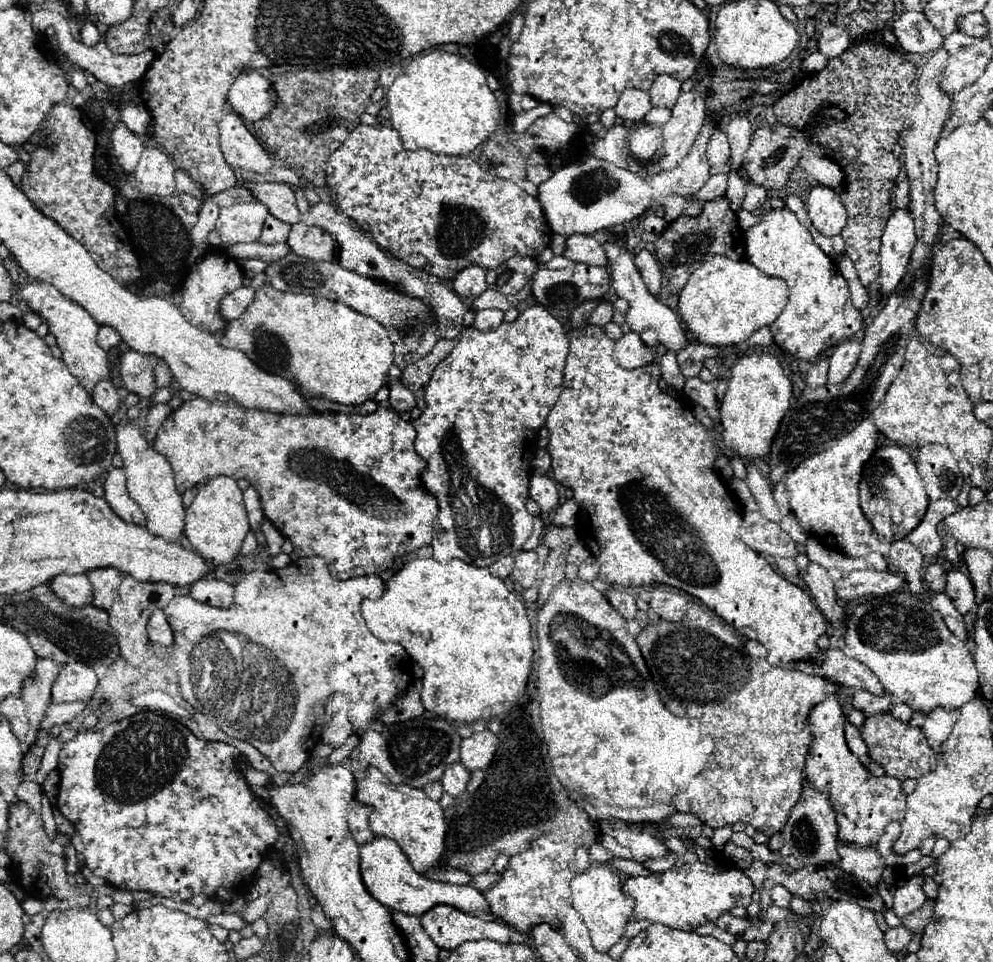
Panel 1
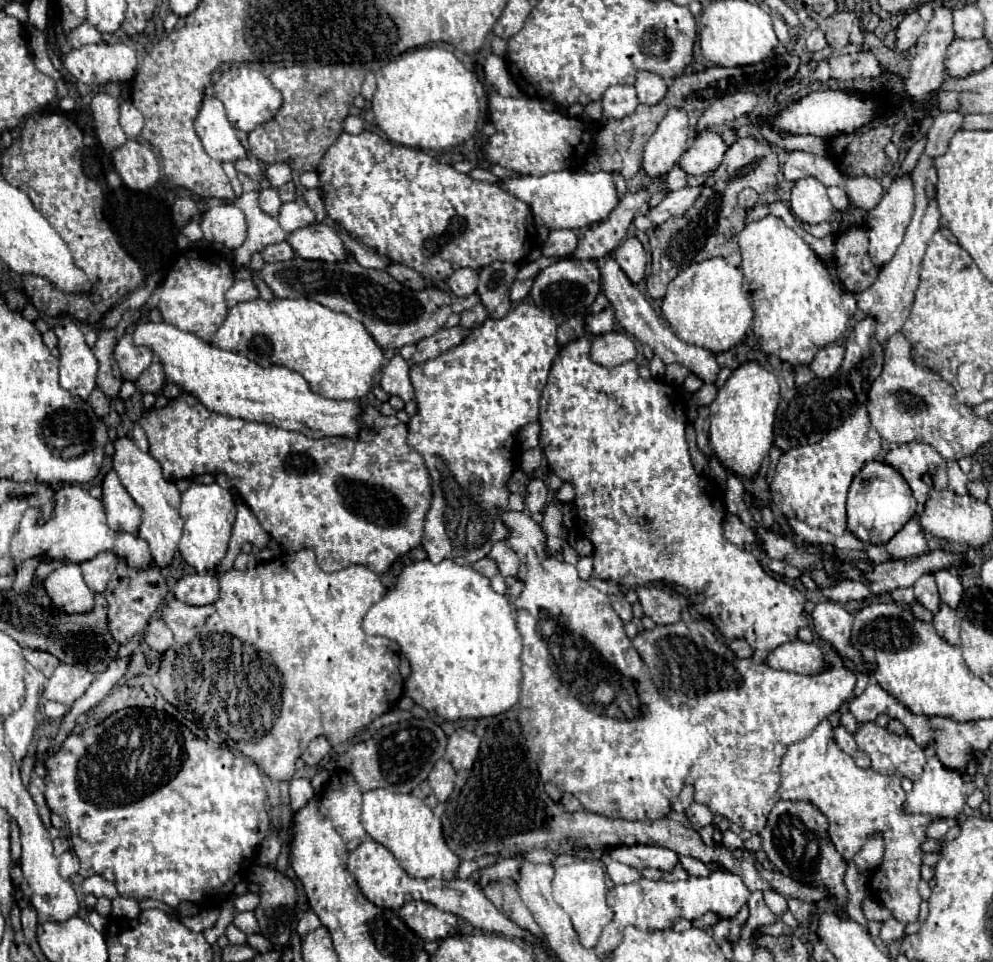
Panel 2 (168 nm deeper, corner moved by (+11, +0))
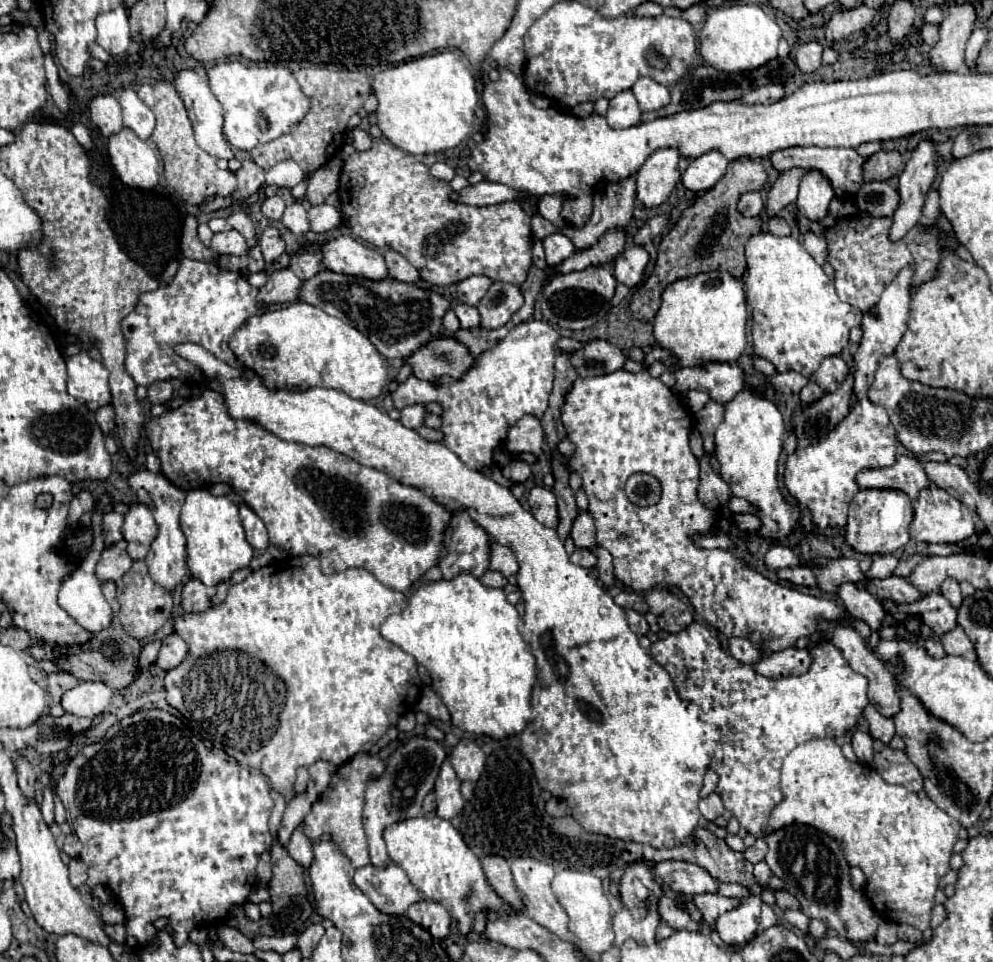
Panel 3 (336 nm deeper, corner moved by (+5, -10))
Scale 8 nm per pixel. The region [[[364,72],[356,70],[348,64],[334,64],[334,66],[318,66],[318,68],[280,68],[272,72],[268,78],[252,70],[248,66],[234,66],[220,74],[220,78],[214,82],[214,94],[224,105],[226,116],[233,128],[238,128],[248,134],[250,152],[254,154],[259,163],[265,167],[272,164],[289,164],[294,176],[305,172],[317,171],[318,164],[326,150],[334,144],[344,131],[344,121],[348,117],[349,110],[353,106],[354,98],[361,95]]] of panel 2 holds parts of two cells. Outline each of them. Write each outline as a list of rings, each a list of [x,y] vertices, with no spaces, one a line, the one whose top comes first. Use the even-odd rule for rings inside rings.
[[[348,64],[318,66],[318,68],[280,68],[268,76],[283,98],[274,118],[260,124],[248,134],[250,152],[265,167],[289,164],[294,176],[317,171],[326,150],[344,131],[344,121],[353,106],[354,98],[361,95],[364,72]]]
[[[234,66],[224,70],[214,82],[214,94],[224,105],[226,116],[233,128],[244,132],[251,132],[258,125],[274,118],[283,101],[281,92],[272,86],[269,78],[248,66]]]

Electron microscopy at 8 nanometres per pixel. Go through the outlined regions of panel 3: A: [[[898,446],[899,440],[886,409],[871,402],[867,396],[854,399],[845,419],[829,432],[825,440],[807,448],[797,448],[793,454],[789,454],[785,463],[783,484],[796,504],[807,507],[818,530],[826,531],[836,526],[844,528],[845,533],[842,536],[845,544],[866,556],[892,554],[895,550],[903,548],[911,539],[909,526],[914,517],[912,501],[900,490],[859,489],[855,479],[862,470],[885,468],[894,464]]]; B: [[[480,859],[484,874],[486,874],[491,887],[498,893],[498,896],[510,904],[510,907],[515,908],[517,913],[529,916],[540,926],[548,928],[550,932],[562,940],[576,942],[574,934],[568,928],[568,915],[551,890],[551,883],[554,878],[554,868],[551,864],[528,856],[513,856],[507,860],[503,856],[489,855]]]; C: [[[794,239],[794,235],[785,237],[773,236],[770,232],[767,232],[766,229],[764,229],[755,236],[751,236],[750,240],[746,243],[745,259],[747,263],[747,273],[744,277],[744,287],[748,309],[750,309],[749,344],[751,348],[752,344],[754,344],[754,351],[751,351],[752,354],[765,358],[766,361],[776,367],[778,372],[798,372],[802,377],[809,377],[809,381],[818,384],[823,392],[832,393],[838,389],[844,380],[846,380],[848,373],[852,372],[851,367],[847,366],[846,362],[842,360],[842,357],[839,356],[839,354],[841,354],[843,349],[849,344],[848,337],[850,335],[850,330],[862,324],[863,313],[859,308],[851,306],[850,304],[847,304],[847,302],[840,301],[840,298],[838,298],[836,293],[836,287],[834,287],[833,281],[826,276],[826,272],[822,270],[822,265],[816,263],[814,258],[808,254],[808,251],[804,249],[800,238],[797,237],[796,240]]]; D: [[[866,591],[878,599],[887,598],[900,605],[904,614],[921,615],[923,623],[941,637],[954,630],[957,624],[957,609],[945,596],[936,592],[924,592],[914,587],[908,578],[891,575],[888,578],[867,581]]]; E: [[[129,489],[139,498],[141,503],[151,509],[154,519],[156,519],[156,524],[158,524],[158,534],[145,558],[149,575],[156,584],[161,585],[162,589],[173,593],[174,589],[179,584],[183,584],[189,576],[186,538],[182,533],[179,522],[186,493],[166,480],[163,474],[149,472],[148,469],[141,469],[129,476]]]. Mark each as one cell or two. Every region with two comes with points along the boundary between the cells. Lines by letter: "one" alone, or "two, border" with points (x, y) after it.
A: two, border (859, 489), (849, 502), (844, 527)
B: two, border (508, 860), (513, 884), (523, 904), (523, 912)
C: two, border (838, 355), (828, 355), (809, 377)
D: two, border (925, 595), (917, 601), (899, 604)
E: one

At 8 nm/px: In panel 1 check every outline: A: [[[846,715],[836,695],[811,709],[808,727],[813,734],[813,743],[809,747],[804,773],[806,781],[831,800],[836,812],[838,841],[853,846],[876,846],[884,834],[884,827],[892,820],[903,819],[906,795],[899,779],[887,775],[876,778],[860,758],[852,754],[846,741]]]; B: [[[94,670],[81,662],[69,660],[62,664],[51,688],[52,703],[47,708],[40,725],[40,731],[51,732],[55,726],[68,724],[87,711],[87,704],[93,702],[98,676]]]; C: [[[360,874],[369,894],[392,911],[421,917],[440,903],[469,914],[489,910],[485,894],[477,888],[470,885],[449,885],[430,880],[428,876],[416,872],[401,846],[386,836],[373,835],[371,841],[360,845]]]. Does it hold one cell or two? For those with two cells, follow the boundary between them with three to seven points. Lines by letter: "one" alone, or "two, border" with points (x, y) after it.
A: one
B: two, border (52, 703), (80, 700), (86, 704)
C: one

